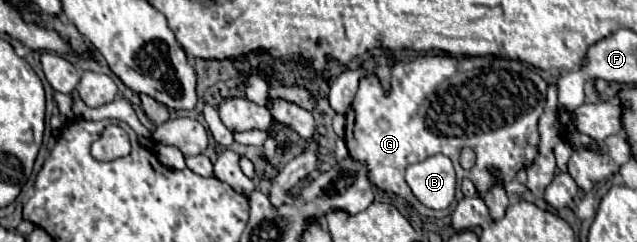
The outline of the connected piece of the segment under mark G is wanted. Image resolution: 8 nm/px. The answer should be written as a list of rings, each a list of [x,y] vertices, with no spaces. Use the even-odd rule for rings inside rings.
[[[379,56],[373,64],[391,68],[391,92],[385,94],[375,74],[359,80],[355,110],[351,104],[353,114],[347,114],[345,142],[355,160],[369,164],[369,178],[377,188],[403,198],[425,216],[443,218],[453,214],[451,206],[435,212],[417,202],[413,192],[407,188],[403,174],[409,164],[425,160],[433,154],[449,156],[457,170],[455,200],[459,202],[463,198],[463,178],[471,178],[483,196],[493,186],[493,178],[487,170],[489,166],[499,168],[503,182],[511,182],[521,168],[529,168],[531,162],[535,162],[539,154],[537,122],[545,108],[547,84],[537,72],[533,72],[533,68],[509,58],[495,58],[493,68],[491,56],[415,56],[409,60],[395,60],[393,64],[391,56]],[[465,146],[473,148],[477,156],[471,170],[463,170],[459,164],[459,154]]]

